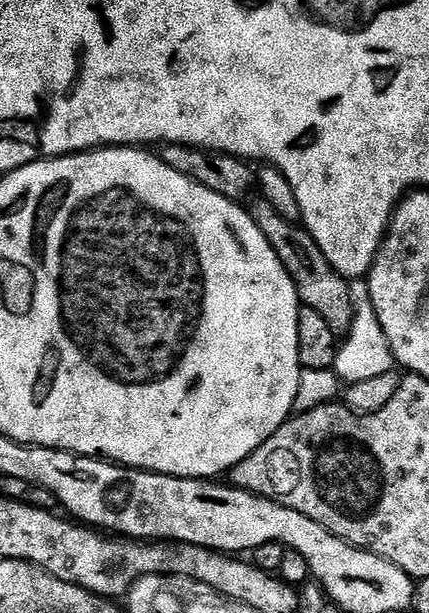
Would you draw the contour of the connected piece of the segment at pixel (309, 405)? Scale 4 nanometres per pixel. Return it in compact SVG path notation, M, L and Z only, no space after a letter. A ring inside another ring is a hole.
M353 279L349 281L349 290L351 291L353 322L349 332L344 334L337 350L335 372L329 371L321 376L308 371L298 372L297 394L295 395L295 403L292 407L294 414L306 413L315 407L326 404L326 402L336 402L339 397L339 393L336 393L336 373L345 380L344 384L346 386L352 386L363 383L364 380L375 379L376 376L394 372L393 352L387 343L387 335L383 335L383 327L379 327L379 319L375 315L375 309L371 303L368 284L364 280ZM320 388L325 392L325 397L321 394Z

